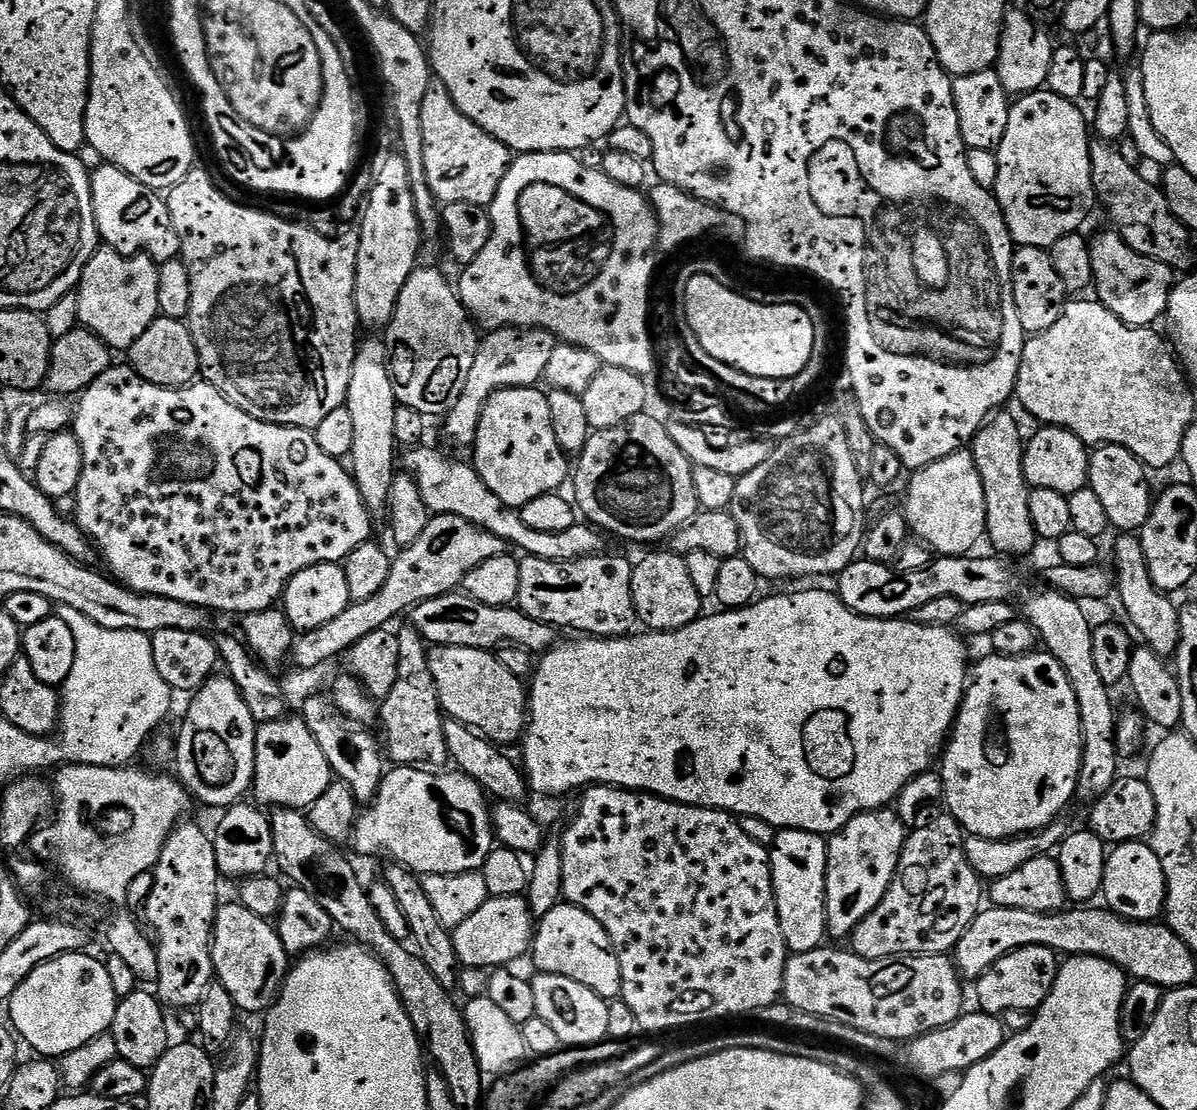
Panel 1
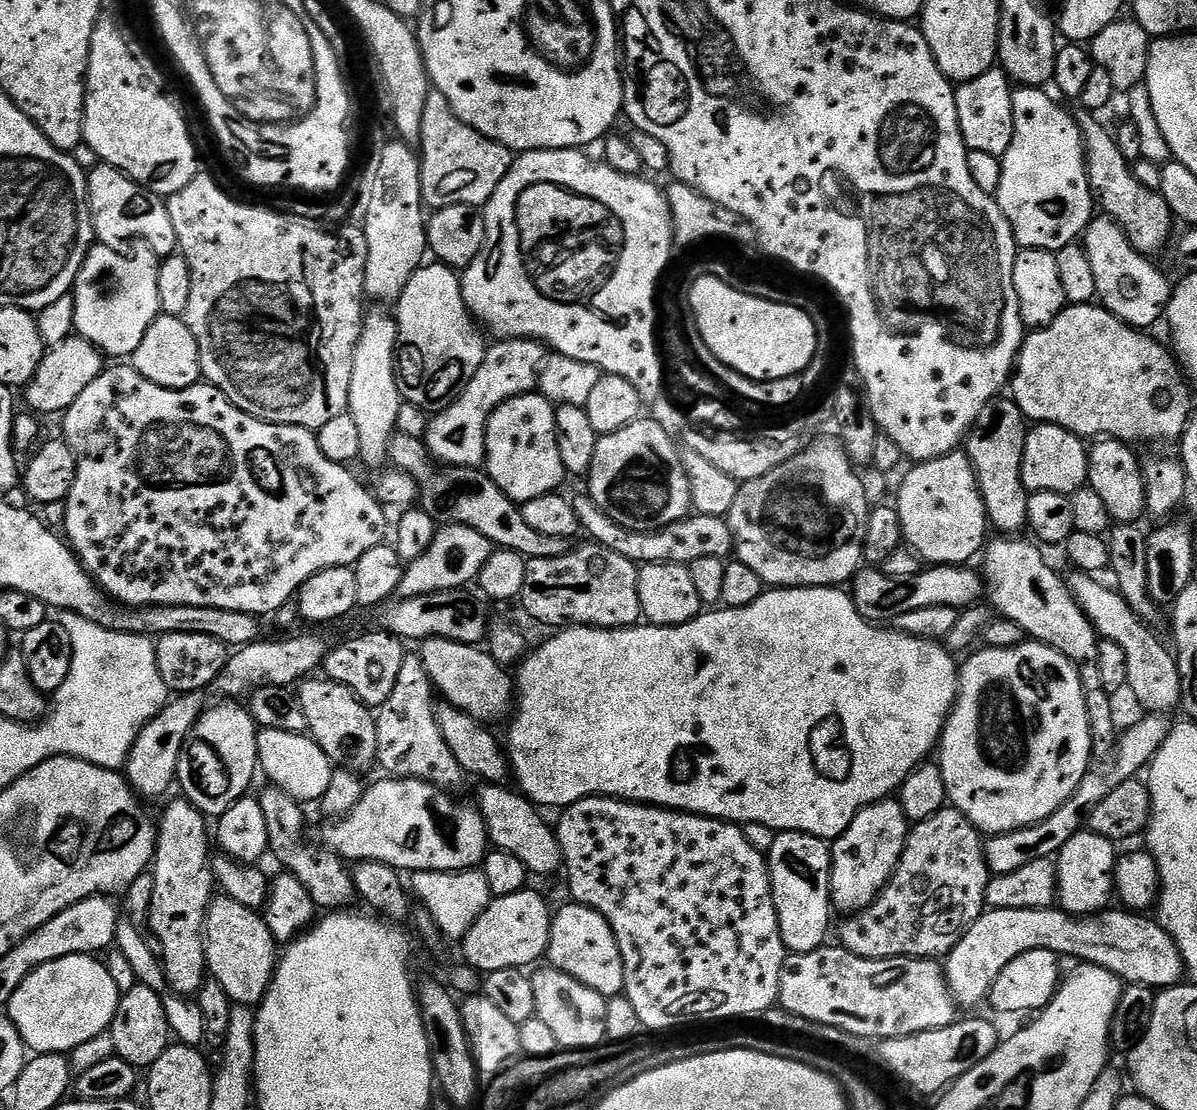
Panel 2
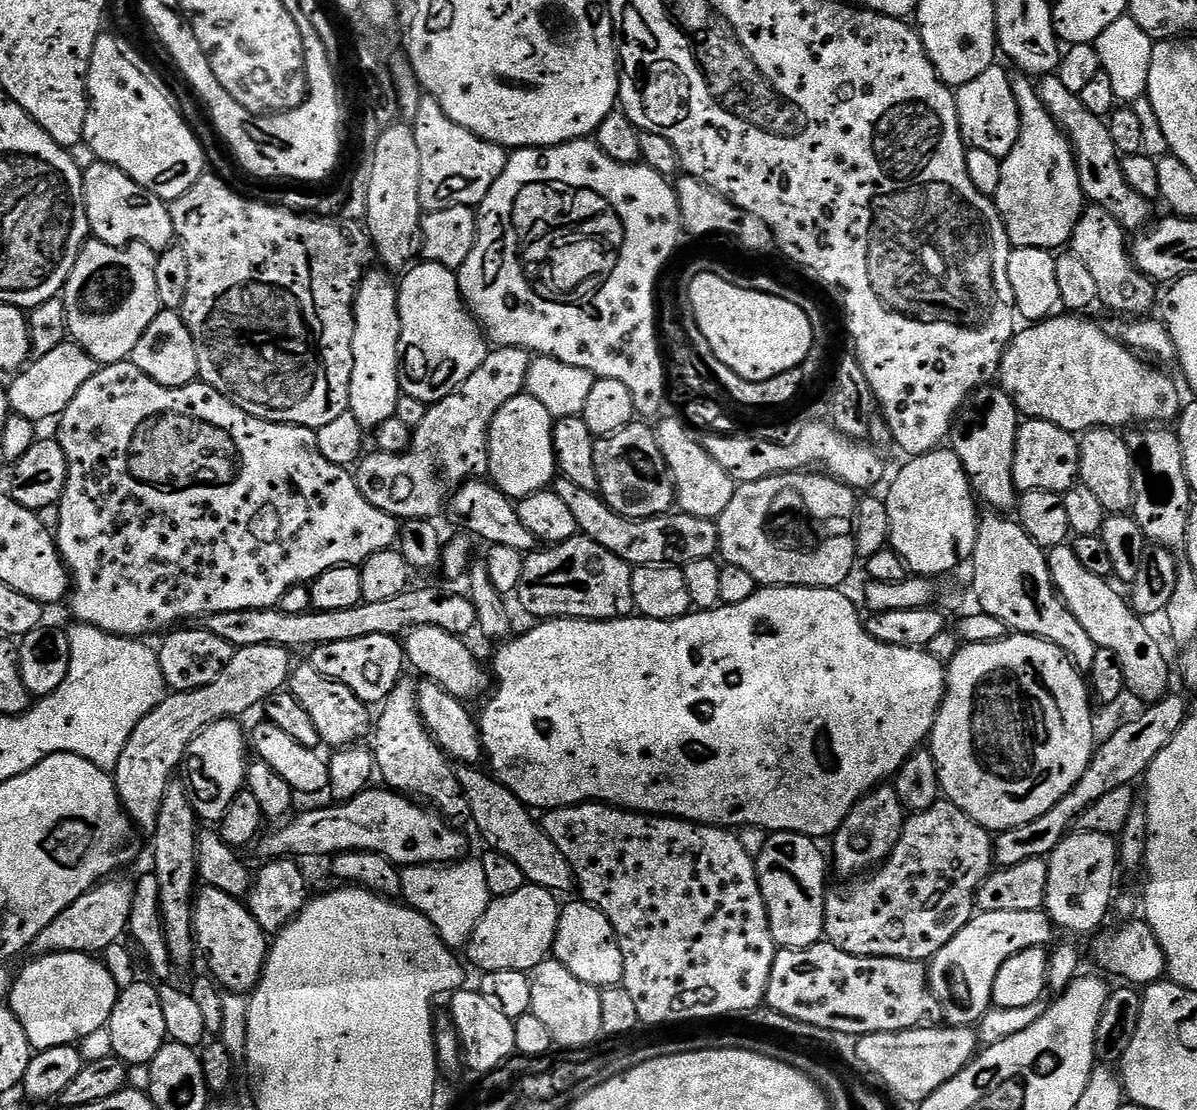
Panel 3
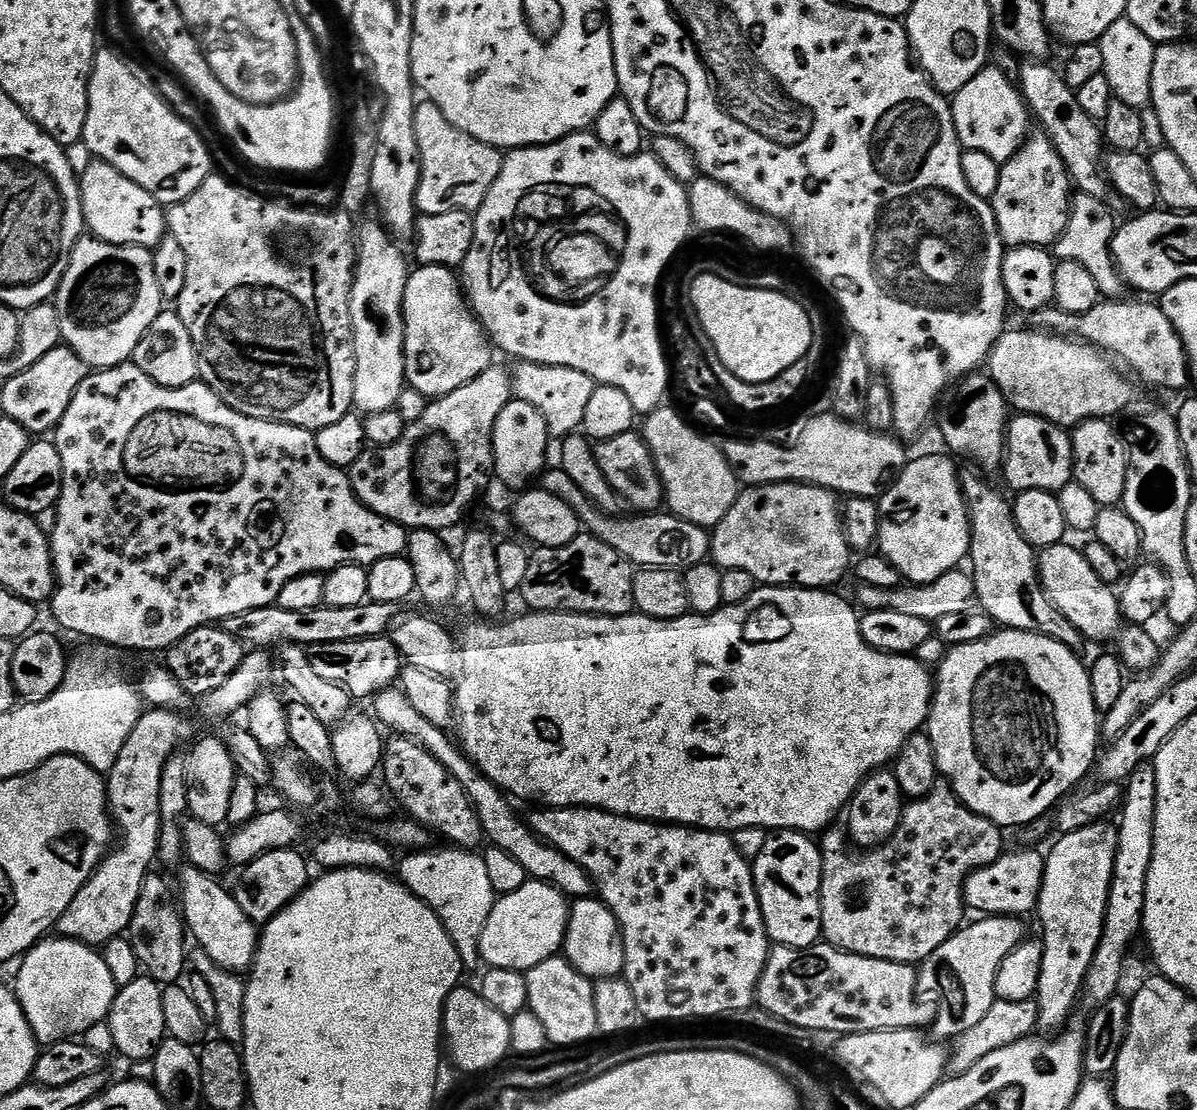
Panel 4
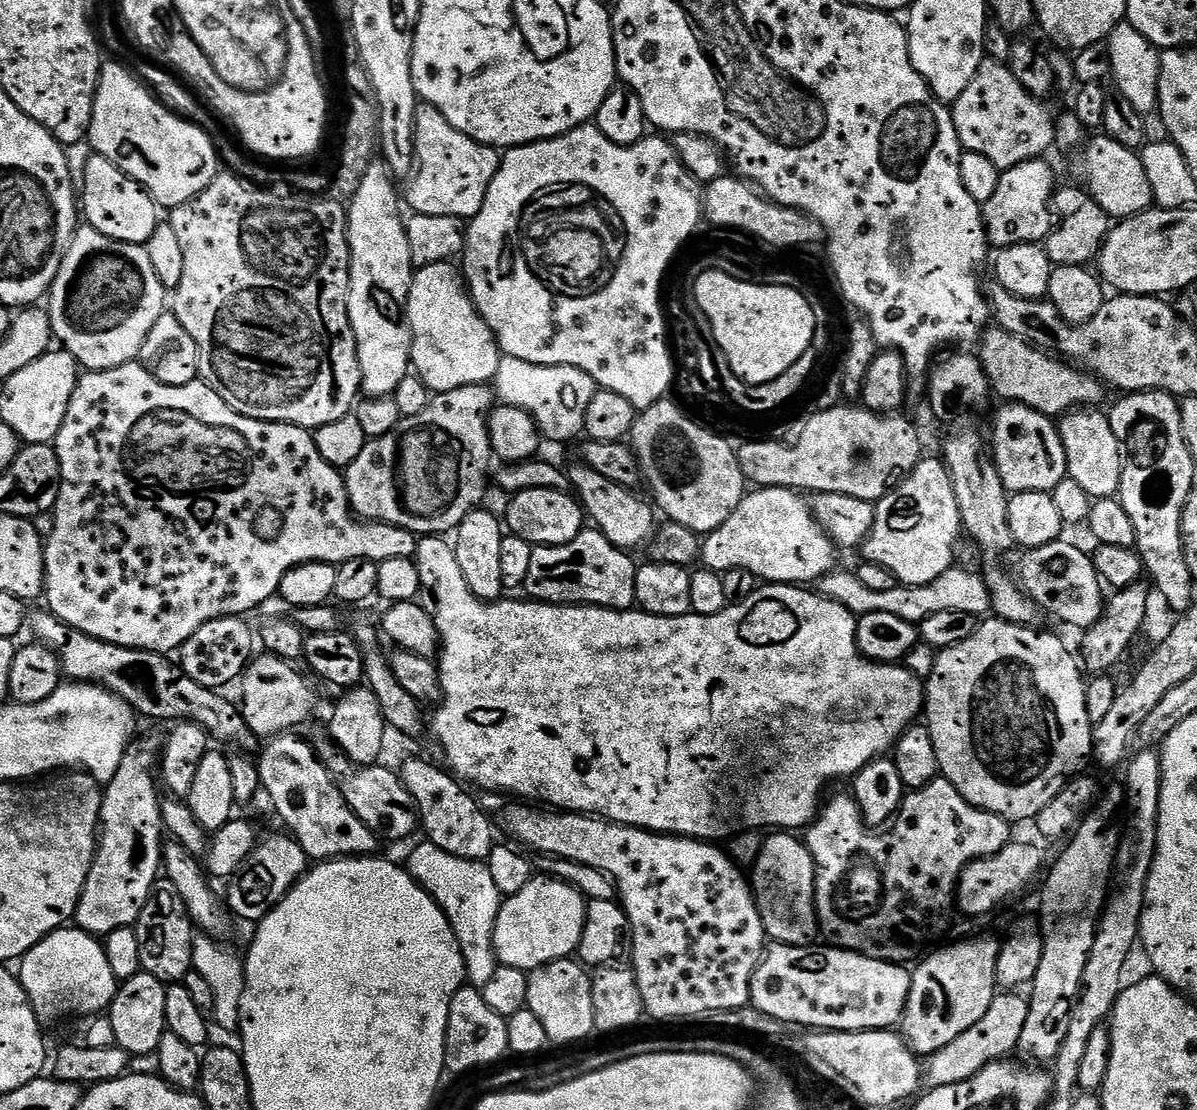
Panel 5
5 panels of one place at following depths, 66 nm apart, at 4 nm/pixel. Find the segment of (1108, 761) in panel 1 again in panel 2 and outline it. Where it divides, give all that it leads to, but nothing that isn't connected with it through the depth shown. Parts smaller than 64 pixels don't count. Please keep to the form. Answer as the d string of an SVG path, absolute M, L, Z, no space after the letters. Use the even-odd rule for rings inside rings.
M1024 538L996 539L1000 540L989 539L982 552L982 561L984 560L982 579L986 585L987 603L995 611L997 608L1000 611L997 613L1003 619L1017 624L1033 641L1050 645L1054 650L1061 652L1071 664L1079 666L1080 681L1084 687L1084 697L1086 698L1086 714L1088 721L1092 723L1092 755L1096 758L1111 756L1113 750L1116 749L1118 727L1116 728L1115 724L1116 716L1112 713L1113 697L1102 686L1102 678L1098 675L1096 659L1098 658L1101 637L1097 636L1096 627L1088 621L1088 615L1080 609L1079 602L1073 598L1072 592L1068 589L1062 576L1060 580L1059 574L1044 561L1043 554L1039 552L1041 549L1031 539L1028 539L1029 541L1020 540Z

